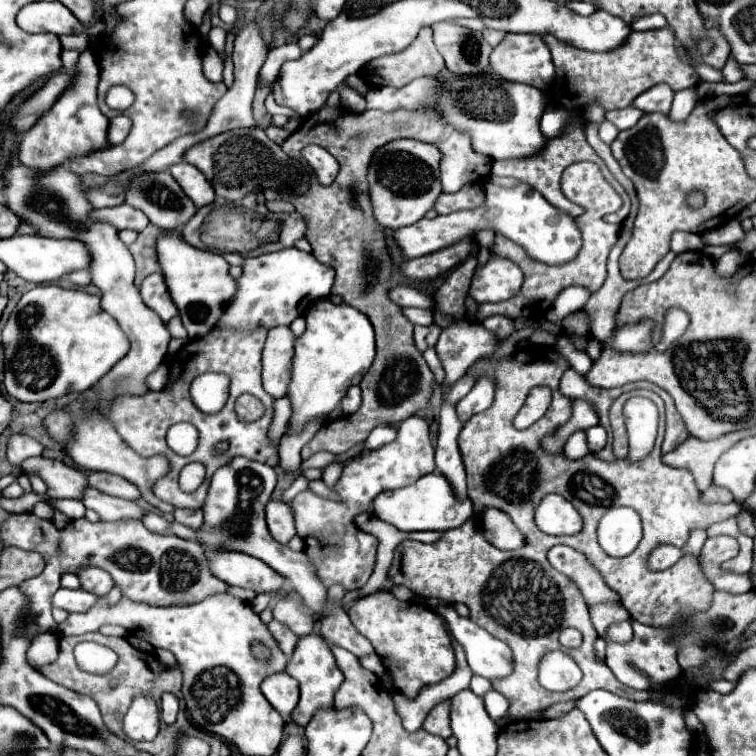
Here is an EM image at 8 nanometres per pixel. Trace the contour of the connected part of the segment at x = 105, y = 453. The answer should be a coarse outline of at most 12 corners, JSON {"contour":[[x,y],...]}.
{"contour":[[88,413],[66,445],[87,471],[134,483],[162,513],[152,487],[170,473],[164,455],[140,457],[108,419]]}

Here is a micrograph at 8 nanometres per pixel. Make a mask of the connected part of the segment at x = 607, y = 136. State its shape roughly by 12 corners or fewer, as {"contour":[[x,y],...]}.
{"contour":[[604,121],[600,125],[600,139],[612,143],[618,135],[618,129]]}

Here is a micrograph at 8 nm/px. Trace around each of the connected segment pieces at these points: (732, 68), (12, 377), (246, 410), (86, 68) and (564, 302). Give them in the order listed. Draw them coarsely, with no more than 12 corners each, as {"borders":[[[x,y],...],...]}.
{"borders":[[[730,55],[728,65],[722,69],[726,83],[742,79],[744,71]],[[38,285],[2,329],[18,401],[82,393],[128,351],[100,295]],[[254,395],[236,401],[236,413],[242,421],[256,421],[264,407]],[[86,49],[72,85],[22,135],[18,157],[52,169],[106,147],[98,63]],[[584,287],[560,291],[548,311],[548,321],[560,323],[590,293]]]}

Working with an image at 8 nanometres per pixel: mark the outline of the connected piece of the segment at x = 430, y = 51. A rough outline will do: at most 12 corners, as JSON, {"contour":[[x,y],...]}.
{"contour":[[432,29],[398,53],[368,61],[368,87],[404,87],[444,71]]}

